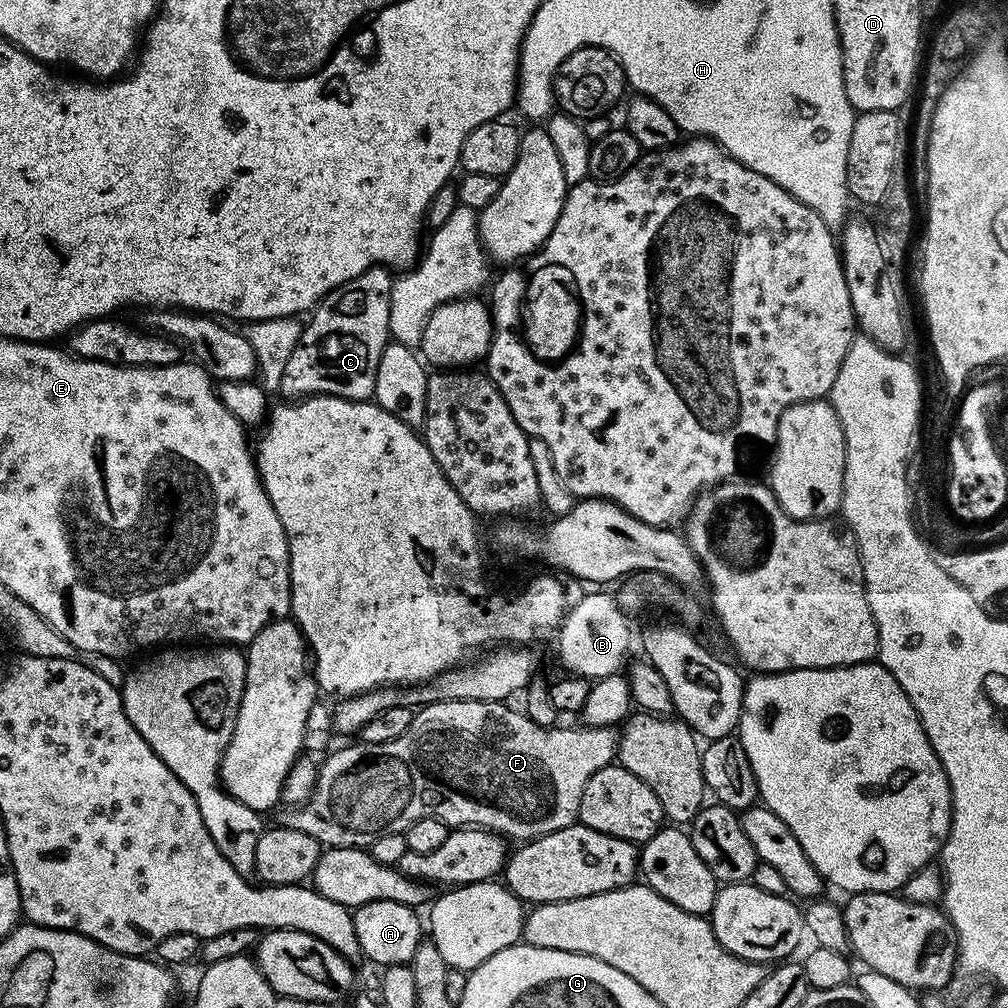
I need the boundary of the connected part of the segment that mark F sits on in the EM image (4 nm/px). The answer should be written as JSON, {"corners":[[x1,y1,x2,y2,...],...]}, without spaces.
{"corners":[[436,700,433,704,425,704,413,715,410,722,410,730,402,734,402,738,394,738,394,742,382,742,381,744,365,744,355,742,348,744,345,748,337,747,329,751,323,757,320,764,318,782,314,786,314,794,305,804,289,807,281,814,279,823,286,828,302,830,310,834,325,849,330,848,358,848,361,846,371,846,382,835,390,835,395,832,403,833,405,828,409,828,418,818,438,818,450,826,471,826,474,828,484,828,488,832,496,832,498,835,507,838,509,841,527,842,536,840,540,836,545,836,551,832,557,832,563,828,569,828,580,819,580,803,582,802,582,790,586,790,586,782,598,770,609,767,618,756,618,732,615,727,590,728,579,726,580,728,562,728,555,726,543,728,523,711,515,712,512,708,507,708,507,703,499,700]]}

